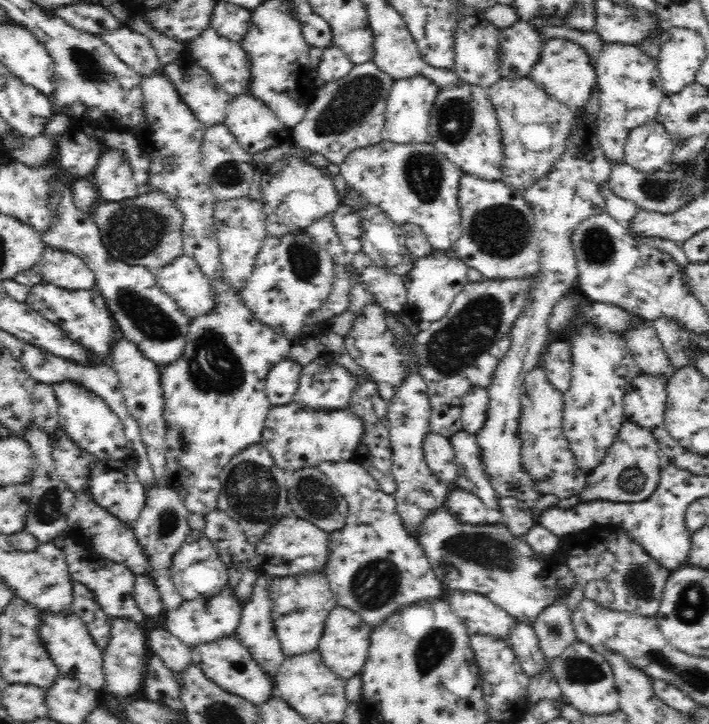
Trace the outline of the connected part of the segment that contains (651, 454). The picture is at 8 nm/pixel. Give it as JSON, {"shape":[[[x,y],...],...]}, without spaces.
{"shape":[[[624,418],[614,444],[599,464],[587,476],[587,484],[578,495],[580,503],[590,504],[594,501],[630,503],[646,500],[653,495],[658,486],[660,468],[665,464],[660,445],[651,430],[639,427],[636,423]]]}

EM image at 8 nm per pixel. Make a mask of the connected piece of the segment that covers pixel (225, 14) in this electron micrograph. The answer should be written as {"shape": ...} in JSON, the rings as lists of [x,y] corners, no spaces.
{"shape":[[[217,1],[210,14],[210,24],[220,36],[240,43],[250,30],[251,12],[228,1]]]}

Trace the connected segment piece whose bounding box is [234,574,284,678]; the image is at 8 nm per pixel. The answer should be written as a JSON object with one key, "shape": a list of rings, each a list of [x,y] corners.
{"shape":[[[270,575],[258,577],[256,586],[254,586],[254,598],[248,603],[244,603],[241,612],[241,620],[239,625],[236,627],[234,636],[250,650],[252,658],[262,666],[264,672],[268,672],[270,678],[276,676],[282,660],[284,660],[284,652],[280,648],[281,644],[278,640],[278,635],[274,630],[273,619],[271,618],[272,603],[269,598],[268,586],[270,583]]]}

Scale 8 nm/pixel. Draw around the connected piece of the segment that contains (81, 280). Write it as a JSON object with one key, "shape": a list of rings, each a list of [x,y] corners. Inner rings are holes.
{"shape":[[[46,247],[36,267],[46,283],[71,291],[95,289],[95,274],[72,252]]]}

